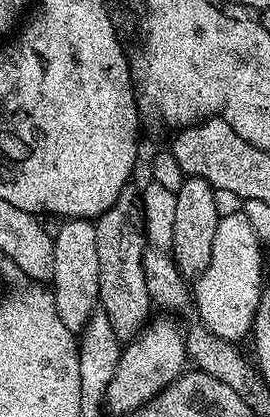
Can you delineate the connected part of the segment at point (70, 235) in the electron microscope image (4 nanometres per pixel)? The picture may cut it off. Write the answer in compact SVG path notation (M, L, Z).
M70 218L59 223L60 231L55 231L52 243L54 244L54 276L50 283L51 297L54 299L55 317L66 324L66 328L73 332L84 329L90 316L97 309L100 300L100 277L98 276L98 244L96 243L96 228L89 219Z

